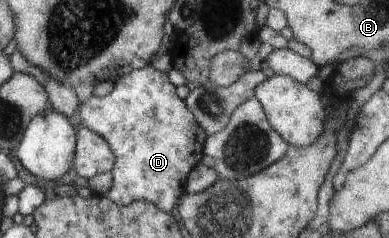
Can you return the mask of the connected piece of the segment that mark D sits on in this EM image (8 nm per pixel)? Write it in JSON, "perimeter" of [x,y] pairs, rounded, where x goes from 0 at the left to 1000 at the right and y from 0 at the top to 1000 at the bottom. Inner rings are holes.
{"perimeter":[[[388,273],[326,307],[316,298],[301,315],[288,387],[262,412],[226,403],[206,437],[190,508],[195,525],[219,529],[267,580],[298,655],[285,723],[288,790],[275,815],[283,840],[314,866],[329,866],[352,840],[380,845],[432,899],[440,899],[447,861],[476,807],[483,731],[519,672],[524,597],[535,580],[519,529],[509,529],[504,496],[494,487],[473,420],[452,391],[452,361],[432,336],[429,307],[411,303]]]}

